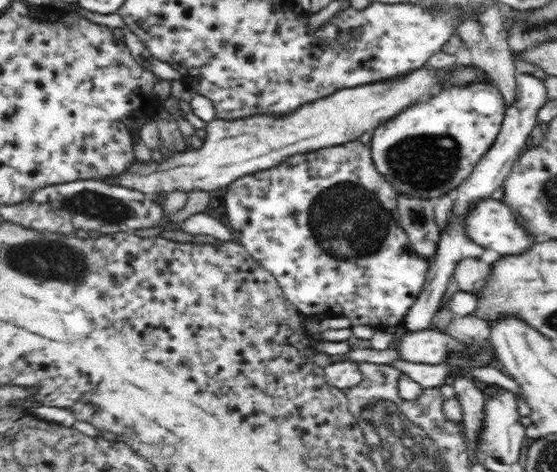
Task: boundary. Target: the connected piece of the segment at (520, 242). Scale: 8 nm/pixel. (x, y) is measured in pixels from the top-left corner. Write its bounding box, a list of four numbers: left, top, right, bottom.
[464,199,531,255]

